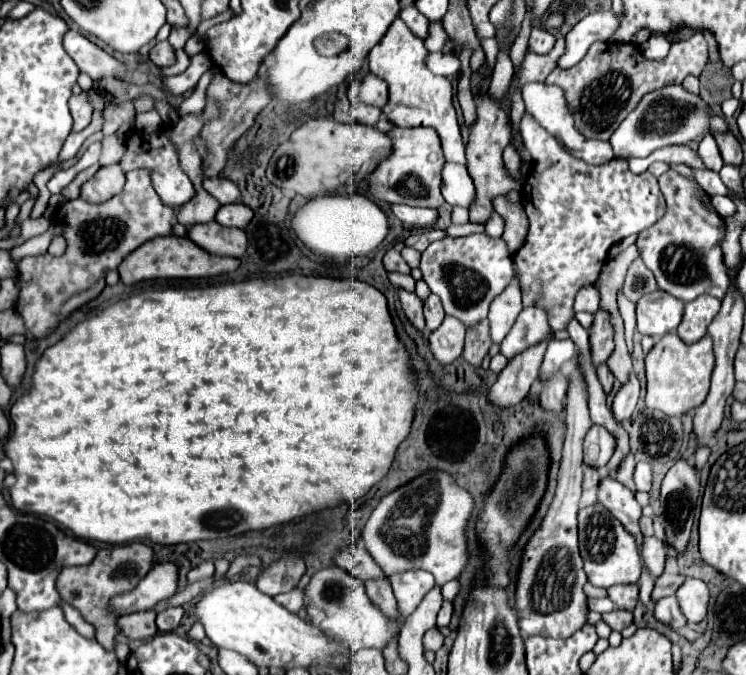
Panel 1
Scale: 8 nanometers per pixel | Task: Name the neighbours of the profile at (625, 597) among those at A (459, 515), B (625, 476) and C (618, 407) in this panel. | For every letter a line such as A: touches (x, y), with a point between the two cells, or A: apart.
A: apart
B: apart
C: apart

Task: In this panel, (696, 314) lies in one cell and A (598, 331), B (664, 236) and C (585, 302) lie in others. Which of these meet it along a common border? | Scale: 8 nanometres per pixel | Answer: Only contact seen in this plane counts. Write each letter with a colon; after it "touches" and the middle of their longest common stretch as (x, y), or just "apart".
A: apart
B: touches (704, 294)
C: apart

